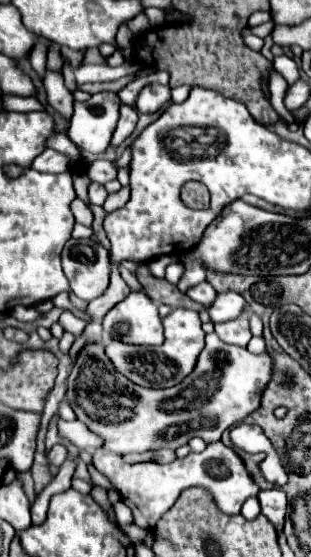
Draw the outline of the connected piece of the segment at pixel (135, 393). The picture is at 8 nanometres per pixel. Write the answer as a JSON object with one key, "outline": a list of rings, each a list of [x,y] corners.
{"outline":[[[208,334],[206,346],[198,356],[196,368],[192,370],[190,376],[182,380],[182,384],[166,390],[150,390],[150,388],[146,390],[128,382],[120,372],[114,370],[114,366],[104,354],[104,344],[88,344],[76,358],[74,368],[68,376],[66,396],[76,418],[104,440],[102,448],[114,454],[148,452],[148,450],[160,450],[160,448],[176,450],[178,446],[188,444],[192,436],[200,436],[204,442],[220,440],[226,428],[240,422],[242,418],[246,418],[258,408],[260,394],[266,388],[270,374],[272,374],[272,364],[266,352],[256,356],[256,354],[250,354],[246,348],[222,344],[222,340],[218,340],[216,334]]]}

